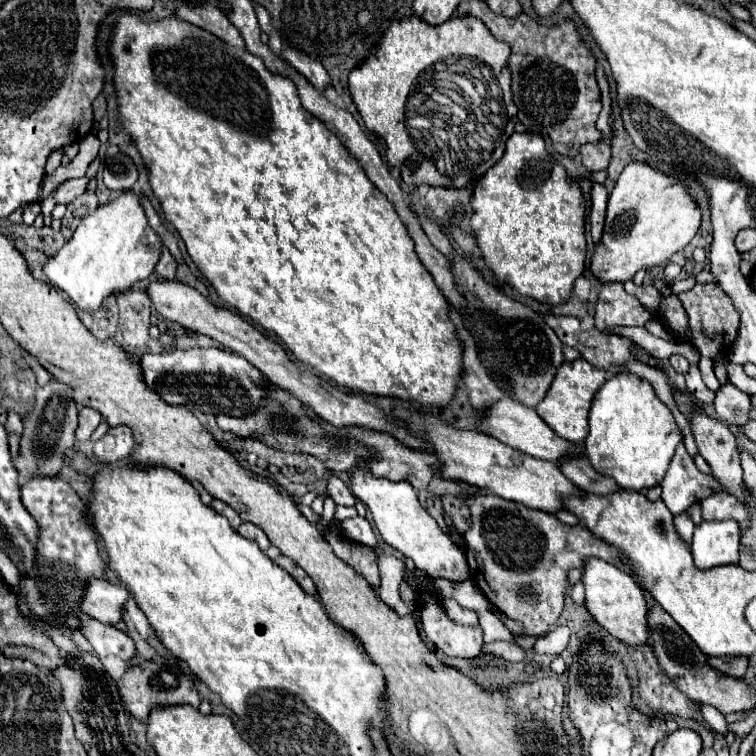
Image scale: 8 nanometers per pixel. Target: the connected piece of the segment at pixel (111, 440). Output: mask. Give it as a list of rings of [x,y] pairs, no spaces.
[[[114,426],[110,428],[96,444],[94,444],[94,456],[100,462],[114,464],[118,460],[124,460],[134,448],[132,432],[128,426]]]

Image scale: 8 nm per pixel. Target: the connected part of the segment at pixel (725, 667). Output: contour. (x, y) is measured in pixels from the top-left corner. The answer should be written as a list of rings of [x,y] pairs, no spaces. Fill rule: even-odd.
[[[716,656],[716,658],[710,658],[708,662],[712,664],[712,668],[720,672],[728,672],[736,678],[742,678],[748,668],[748,658],[744,656]]]

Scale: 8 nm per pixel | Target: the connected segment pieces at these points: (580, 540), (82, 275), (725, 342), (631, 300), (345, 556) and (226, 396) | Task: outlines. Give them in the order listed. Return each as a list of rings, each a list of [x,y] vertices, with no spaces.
[[[480,494],[474,498],[466,498],[466,504],[472,512],[472,528],[464,534],[466,560],[470,566],[470,580],[472,582],[476,580],[476,586],[496,606],[496,610],[504,612],[512,620],[520,620],[528,630],[528,636],[546,634],[548,628],[556,624],[556,620],[564,608],[564,596],[570,586],[568,570],[572,566],[582,568],[588,558],[600,558],[600,560],[606,560],[608,564],[614,564],[624,570],[626,560],[620,558],[620,552],[616,550],[616,546],[606,544],[604,540],[596,538],[582,524],[566,526],[548,512],[526,508],[522,504],[504,500],[496,494]]]
[[[126,190],[80,220],[74,236],[46,262],[44,274],[54,286],[64,290],[78,308],[94,314],[110,294],[124,292],[138,280],[148,278],[160,260],[162,246],[162,238],[146,220],[140,194]]]
[[[696,282],[692,290],[680,294],[680,302],[688,314],[688,328],[690,328],[690,340],[692,346],[700,352],[700,362],[698,368],[702,372],[704,384],[712,390],[718,392],[718,378],[714,376],[714,360],[718,356],[726,356],[728,348],[732,348],[736,336],[738,336],[738,324],[740,324],[740,314],[736,312],[732,300],[728,294],[718,288],[718,284],[700,284]]]
[[[622,282],[602,284],[594,314],[596,328],[610,330],[616,326],[646,326],[656,318],[658,314],[650,314],[634,296],[626,294]]]
[[[338,524],[328,526],[324,530],[324,540],[332,546],[334,554],[344,560],[348,566],[354,568],[356,574],[364,576],[366,582],[378,592],[380,588],[380,572],[378,572],[378,562],[376,554],[372,548],[366,548],[362,544],[356,544],[352,538],[348,538]]]
[[[188,348],[188,350],[168,350],[162,354],[144,354],[142,372],[146,384],[168,402],[194,406],[206,410],[208,414],[228,414],[246,416],[260,406],[266,390],[262,388],[264,376],[242,356],[220,350],[220,348]]]

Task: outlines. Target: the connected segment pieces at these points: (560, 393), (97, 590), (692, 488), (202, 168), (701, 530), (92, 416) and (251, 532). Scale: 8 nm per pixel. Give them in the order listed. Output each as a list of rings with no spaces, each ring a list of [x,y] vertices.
[[[578,358],[574,362],[564,362],[558,368],[546,398],[536,406],[536,412],[554,432],[560,434],[560,438],[582,442],[588,436],[588,412],[592,398],[604,382],[606,382],[606,372],[602,368],[588,364],[584,358]]]
[[[90,580],[84,604],[80,604],[80,612],[100,622],[116,624],[122,620],[124,604],[128,602],[128,598],[130,594],[122,586],[110,584],[108,580]]]
[[[680,444],[672,456],[668,474],[662,480],[664,504],[672,514],[680,514],[694,502],[702,502],[716,492],[722,492],[722,486],[710,474],[702,474],[692,456],[686,452],[684,444]]]
[[[124,14],[114,28],[110,54],[116,68],[114,84],[120,102],[122,124],[132,134],[142,158],[150,164],[150,184],[156,198],[162,202],[164,216],[174,224],[186,242],[192,262],[212,282],[218,296],[244,316],[252,318],[264,330],[274,332],[300,362],[310,364],[338,386],[354,392],[360,390],[364,394],[418,402],[422,406],[446,408],[458,390],[464,350],[464,344],[460,342],[460,336],[448,316],[448,302],[436,288],[426,266],[420,262],[414,250],[414,242],[410,240],[410,234],[392,208],[390,200],[382,196],[382,192],[368,180],[366,172],[360,168],[360,164],[356,164],[356,160],[352,160],[344,144],[340,144],[338,136],[330,132],[324,122],[316,120],[308,110],[302,110],[294,84],[284,80],[284,76],[268,72],[258,56],[250,52],[238,52],[222,40],[216,40],[216,36],[210,32],[178,20],[176,16],[164,18],[160,22],[148,22],[140,14]]]
[[[706,520],[696,526],[690,544],[694,564],[702,570],[722,564],[738,564],[738,530],[736,520]]]
[[[80,408],[78,410],[78,428],[76,428],[76,440],[86,442],[90,434],[98,428],[102,416],[94,408]]]
[[[244,522],[244,524],[238,528],[238,534],[240,534],[240,536],[244,536],[244,538],[250,538],[250,540],[256,540],[262,552],[266,552],[266,550],[268,550],[268,546],[270,546],[268,536],[266,536],[266,534],[256,526],[256,524]]]

